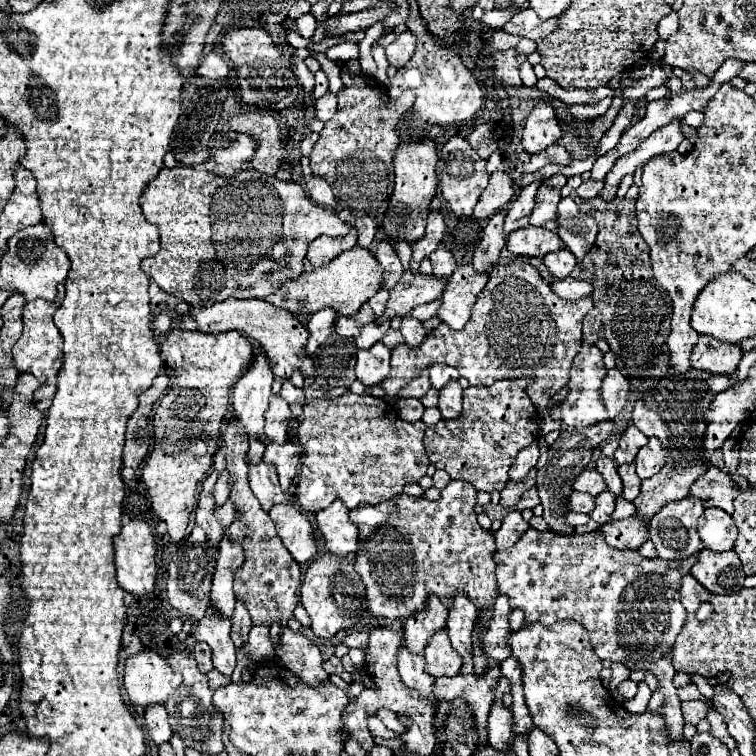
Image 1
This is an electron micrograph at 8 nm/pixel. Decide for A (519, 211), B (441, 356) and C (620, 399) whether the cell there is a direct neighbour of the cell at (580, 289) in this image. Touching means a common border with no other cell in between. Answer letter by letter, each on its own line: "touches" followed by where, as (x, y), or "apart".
A: apart
B: touches (566, 298)
C: apart

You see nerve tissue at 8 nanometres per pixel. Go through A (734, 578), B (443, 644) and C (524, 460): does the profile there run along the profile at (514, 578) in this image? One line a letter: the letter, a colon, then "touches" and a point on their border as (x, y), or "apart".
A: touches (693, 563)
B: apart
C: apart

